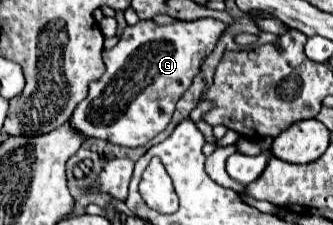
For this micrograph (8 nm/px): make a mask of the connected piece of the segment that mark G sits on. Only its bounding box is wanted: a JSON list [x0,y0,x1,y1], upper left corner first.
[70,21,226,147]

